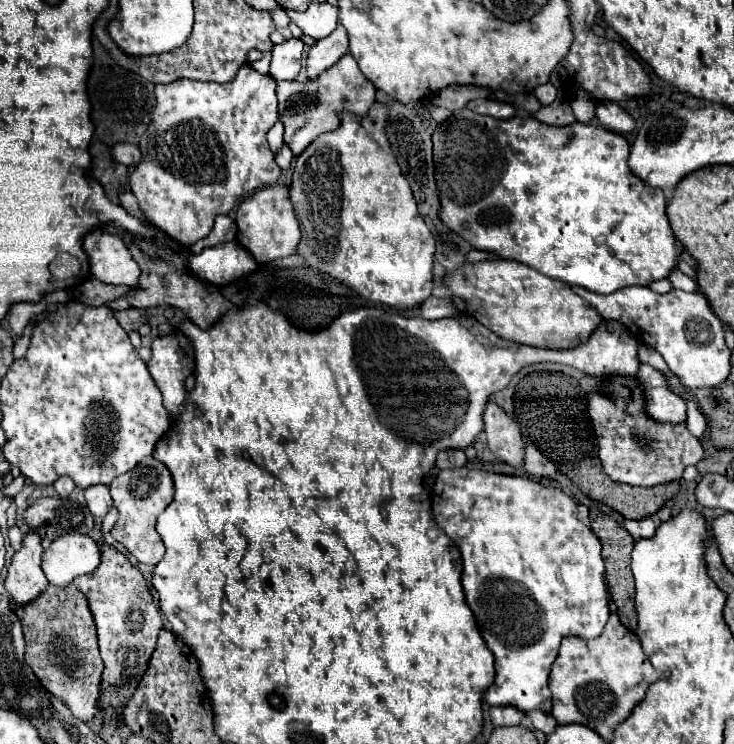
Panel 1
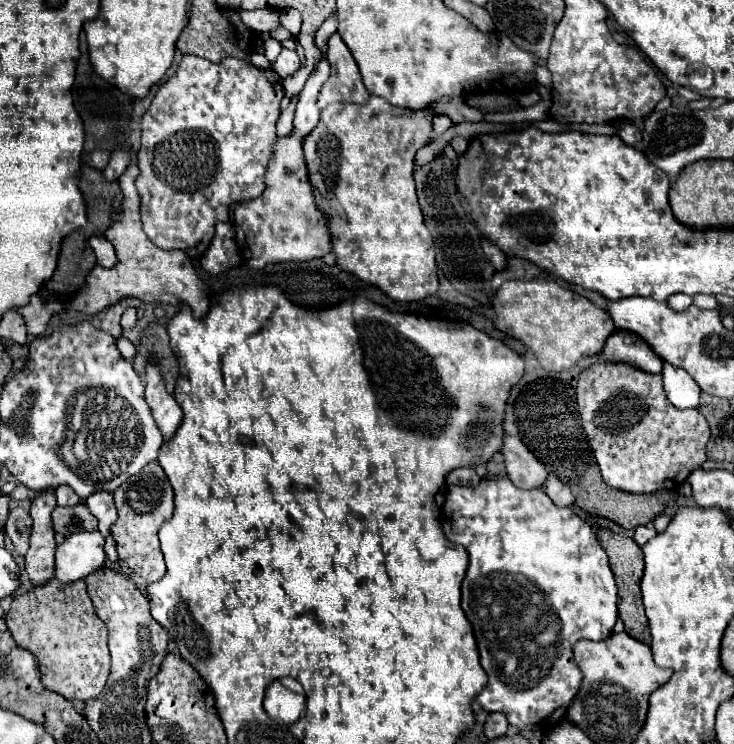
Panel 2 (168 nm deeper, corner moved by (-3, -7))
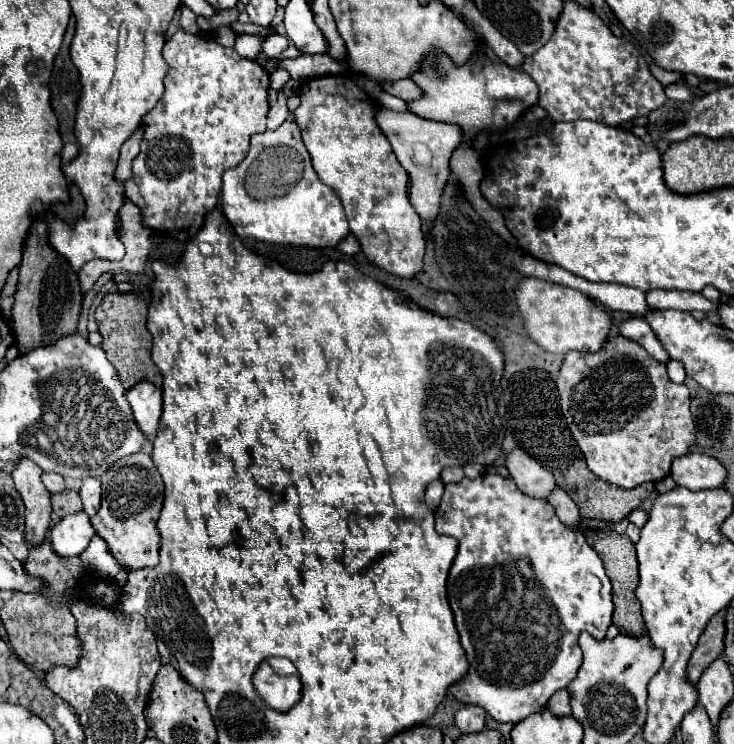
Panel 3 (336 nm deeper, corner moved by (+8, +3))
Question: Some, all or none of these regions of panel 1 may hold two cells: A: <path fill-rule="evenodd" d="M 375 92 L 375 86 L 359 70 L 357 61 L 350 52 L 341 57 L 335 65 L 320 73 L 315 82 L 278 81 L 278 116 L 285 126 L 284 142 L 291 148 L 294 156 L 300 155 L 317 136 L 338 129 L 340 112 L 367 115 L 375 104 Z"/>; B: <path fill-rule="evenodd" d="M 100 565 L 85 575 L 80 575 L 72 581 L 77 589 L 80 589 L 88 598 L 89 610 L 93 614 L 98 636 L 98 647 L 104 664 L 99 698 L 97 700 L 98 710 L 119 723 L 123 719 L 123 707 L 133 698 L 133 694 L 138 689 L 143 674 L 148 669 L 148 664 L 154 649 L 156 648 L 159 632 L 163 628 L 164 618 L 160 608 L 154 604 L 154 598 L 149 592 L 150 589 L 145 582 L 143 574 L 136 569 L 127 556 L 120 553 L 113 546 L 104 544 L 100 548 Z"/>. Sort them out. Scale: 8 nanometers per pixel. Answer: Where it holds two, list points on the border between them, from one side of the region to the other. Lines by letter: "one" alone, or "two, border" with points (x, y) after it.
A: one
B: one

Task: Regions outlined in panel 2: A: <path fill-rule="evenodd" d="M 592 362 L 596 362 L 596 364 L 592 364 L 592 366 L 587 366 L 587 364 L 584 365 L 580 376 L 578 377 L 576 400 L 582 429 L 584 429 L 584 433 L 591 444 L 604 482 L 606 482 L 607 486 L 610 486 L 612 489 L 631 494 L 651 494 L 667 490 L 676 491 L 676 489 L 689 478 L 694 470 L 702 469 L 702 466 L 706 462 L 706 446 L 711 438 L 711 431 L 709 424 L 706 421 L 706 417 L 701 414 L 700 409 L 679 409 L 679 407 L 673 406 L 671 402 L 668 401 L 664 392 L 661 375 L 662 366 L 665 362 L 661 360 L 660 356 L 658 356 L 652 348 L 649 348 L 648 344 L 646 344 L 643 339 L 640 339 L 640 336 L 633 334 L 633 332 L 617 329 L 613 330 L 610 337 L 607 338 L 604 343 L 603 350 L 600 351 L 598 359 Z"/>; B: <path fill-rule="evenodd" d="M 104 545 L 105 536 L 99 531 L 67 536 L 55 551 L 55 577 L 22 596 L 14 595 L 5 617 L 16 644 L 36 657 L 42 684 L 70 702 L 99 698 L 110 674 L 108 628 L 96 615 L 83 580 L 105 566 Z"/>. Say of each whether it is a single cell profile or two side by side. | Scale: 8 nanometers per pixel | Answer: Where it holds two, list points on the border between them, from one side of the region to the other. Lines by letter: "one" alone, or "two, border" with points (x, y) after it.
A: two, border (598, 359), (626, 363), (629, 366), (638, 367), (652, 374), (660, 374)
B: two, border (54, 578), (61, 583), (72, 583), (77, 579), (82, 580)

